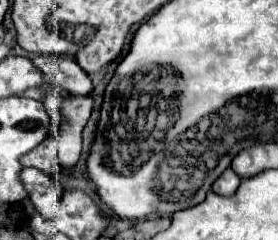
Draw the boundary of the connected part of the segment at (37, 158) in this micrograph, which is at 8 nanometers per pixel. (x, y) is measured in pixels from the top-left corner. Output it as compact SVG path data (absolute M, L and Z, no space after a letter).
M47 136L47 140L43 140L43 144L33 148L31 154L23 156L23 164L39 168L45 174L57 178L61 174L61 164L57 160L57 138Z

